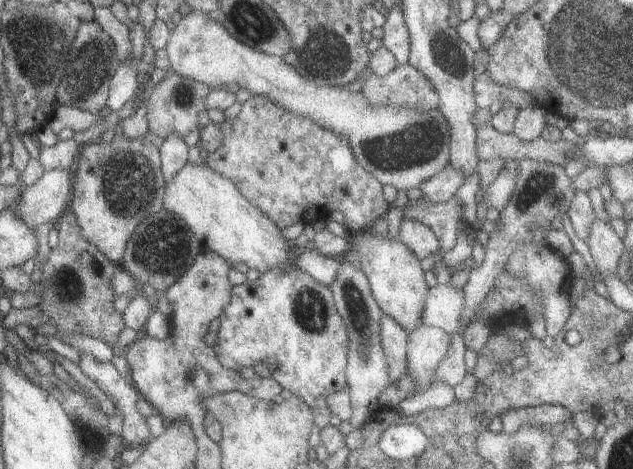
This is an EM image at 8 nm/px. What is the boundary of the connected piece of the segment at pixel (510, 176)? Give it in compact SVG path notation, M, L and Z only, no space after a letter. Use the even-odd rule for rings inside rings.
M506 162L506 166L496 176L496 180L492 180L492 184L488 184L486 188L482 188L478 192L480 212L490 210L490 208L500 212L508 204L510 196L514 194L514 188L516 188L516 172L518 172L518 164Z

